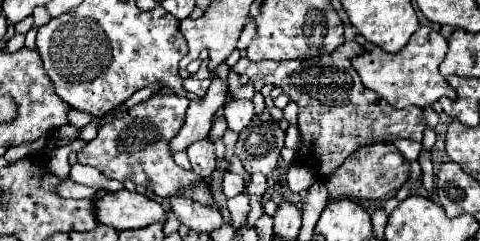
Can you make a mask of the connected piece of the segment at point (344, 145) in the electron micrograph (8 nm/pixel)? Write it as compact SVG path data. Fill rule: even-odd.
M344 42L332 54L316 56L312 60L253 62L240 58L232 68L237 74L246 74L250 82L274 84L298 104L298 130L302 136L302 146L298 154L322 178L336 170L342 160L346 160L356 148L380 140L390 142L394 138L412 138L420 142L422 132L426 130L422 108L398 110L362 84L358 72L351 64L351 59L360 56L362 52L364 48L358 42Z

